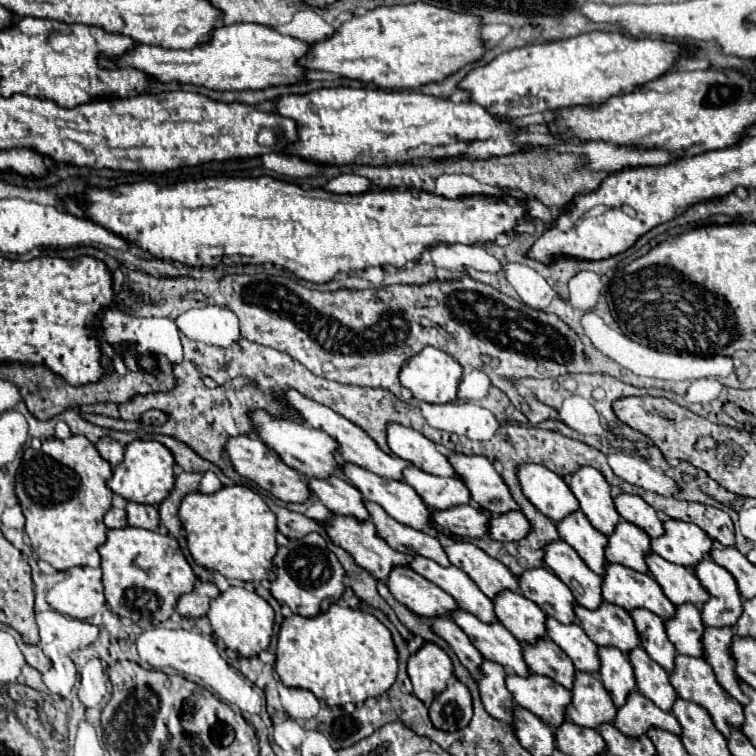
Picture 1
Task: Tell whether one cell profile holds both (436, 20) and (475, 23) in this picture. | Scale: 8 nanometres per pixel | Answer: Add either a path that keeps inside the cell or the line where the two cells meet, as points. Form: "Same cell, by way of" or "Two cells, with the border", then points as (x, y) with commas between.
Same cell, by way of (454, 15)

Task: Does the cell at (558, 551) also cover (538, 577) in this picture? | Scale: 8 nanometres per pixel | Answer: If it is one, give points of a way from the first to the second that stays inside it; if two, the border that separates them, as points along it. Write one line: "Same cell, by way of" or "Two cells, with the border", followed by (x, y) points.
Two cells, with the border (545, 567), (551, 569), (569, 587), (569, 590), (571, 590), (571, 592), (573, 593), (575, 600), (577, 600), (578, 602), (578, 605)

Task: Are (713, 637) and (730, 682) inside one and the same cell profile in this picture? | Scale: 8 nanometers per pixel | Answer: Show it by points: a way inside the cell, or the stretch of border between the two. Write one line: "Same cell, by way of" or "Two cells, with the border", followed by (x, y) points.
Same cell, by way of (716, 653), (727, 669)

